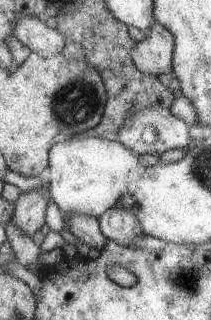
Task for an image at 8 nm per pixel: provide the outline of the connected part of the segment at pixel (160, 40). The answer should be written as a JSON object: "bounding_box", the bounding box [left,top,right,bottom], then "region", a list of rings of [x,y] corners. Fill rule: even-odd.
{"bounding_box":[132,22,173,75],"region":[[[156,22],[145,34],[146,38],[132,49],[133,64],[146,75],[168,73],[172,69],[173,34]]]}

